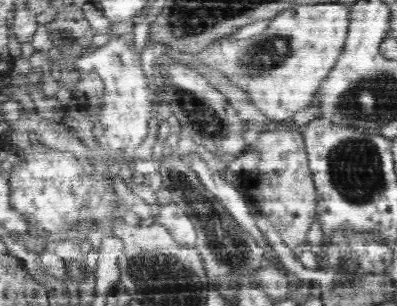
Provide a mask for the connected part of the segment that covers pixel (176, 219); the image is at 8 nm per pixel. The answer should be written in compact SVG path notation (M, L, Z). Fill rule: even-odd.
M174 202L161 205L156 222L166 227L180 245L196 245L196 229L190 217Z

